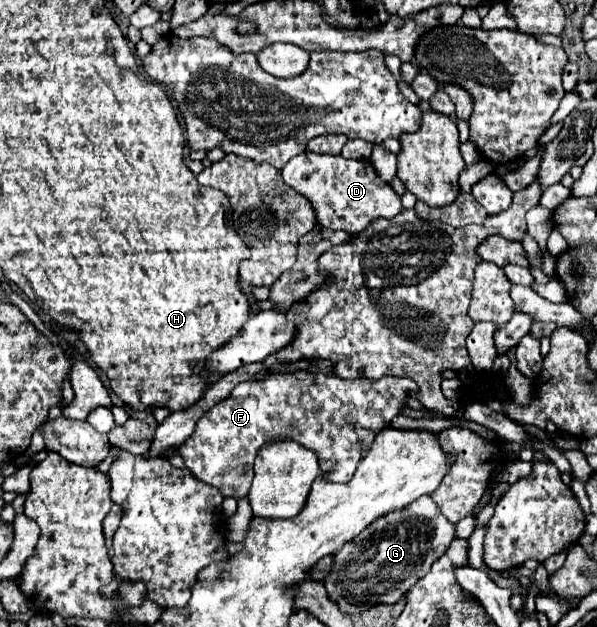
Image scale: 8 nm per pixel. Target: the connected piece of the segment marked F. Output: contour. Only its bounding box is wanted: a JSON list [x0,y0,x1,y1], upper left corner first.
[179,371,417,499]

